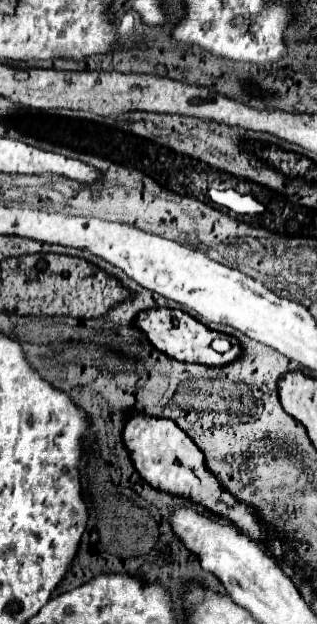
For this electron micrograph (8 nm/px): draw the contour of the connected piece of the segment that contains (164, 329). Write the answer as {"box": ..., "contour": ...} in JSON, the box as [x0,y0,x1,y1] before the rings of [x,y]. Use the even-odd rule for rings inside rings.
{"box":[137,307,243,367],"contour":[[[159,307],[159,309],[145,311],[145,313],[141,313],[137,317],[137,327],[147,333],[149,341],[153,343],[153,347],[157,347],[159,351],[163,351],[165,355],[169,355],[169,357],[173,357],[177,361],[203,363],[203,365],[209,365],[209,367],[223,367],[223,365],[229,365],[229,363],[241,359],[241,355],[243,355],[243,349],[241,349],[241,343],[239,343],[237,337],[233,337],[229,333],[213,331],[213,329],[209,329],[207,325],[203,325],[201,321],[197,321],[195,317],[191,317],[189,313],[185,313],[181,309],[165,309],[165,307]],[[213,339],[233,341],[233,349],[227,351],[227,353],[217,353],[211,347]]]}

